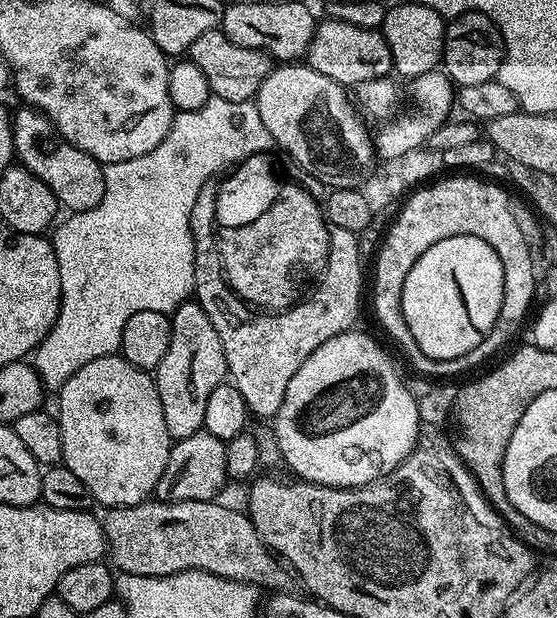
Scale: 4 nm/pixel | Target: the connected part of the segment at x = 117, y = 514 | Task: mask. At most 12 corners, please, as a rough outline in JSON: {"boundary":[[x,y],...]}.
{"boundary":[[144,500],[102,517],[128,576],[201,570],[288,591],[246,511]]}

